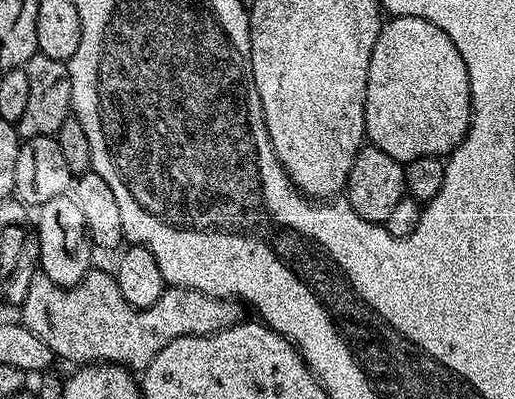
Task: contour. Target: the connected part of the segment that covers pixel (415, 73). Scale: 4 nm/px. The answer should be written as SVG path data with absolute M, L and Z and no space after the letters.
M397 17L396 19L388 18L379 28L377 45L373 45L373 57L369 61L369 77L367 78L367 96L365 97L365 132L370 146L381 149L389 153L399 163L404 165L411 163L417 157L429 157L437 155L440 157L450 156L462 139L467 136L467 131L471 128L471 82L465 61L461 61L461 53L457 53L457 45L437 25L425 21L421 17Z

